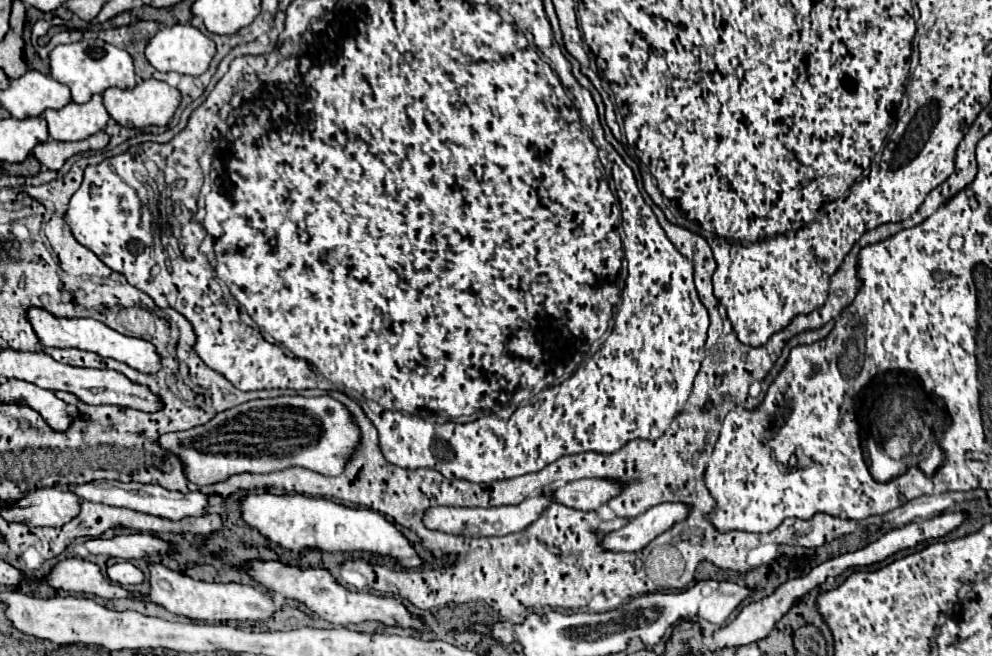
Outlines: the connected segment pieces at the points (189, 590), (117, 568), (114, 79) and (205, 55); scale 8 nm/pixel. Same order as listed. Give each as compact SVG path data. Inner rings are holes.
M162 564L150 566L150 586L152 592L148 600L162 604L172 614L186 616L190 620L202 620L202 622L246 622L246 620L264 620L274 614L276 602L270 594L260 592L254 586L244 584L216 584L216 582L200 582L192 580L190 576L182 572L174 572Z
M116 562L112 566L106 566L106 576L120 586L142 584L144 582L144 572L130 562Z
M82 40L66 46L56 46L50 52L50 70L54 80L70 88L70 92L74 94L72 100L76 104L86 104L94 94L102 94L108 88L132 90L136 86L136 74L130 54L104 40Z
M174 24L170 28L162 28L146 46L146 58L158 72L178 72L188 76L204 74L214 54L216 54L216 44L190 24Z

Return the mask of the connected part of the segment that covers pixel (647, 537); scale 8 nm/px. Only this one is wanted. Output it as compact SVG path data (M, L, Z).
M662 502L644 514L630 520L624 528L610 532L604 538L604 548L616 552L638 552L648 546L656 536L670 530L674 524L690 516L692 506L684 502Z

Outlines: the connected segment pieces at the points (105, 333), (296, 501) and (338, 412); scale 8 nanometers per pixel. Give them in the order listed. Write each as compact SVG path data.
M36 306L26 310L26 318L32 324L32 330L38 336L38 344L42 348L54 346L54 348L88 350L88 352L94 352L102 358L112 358L112 360L124 362L130 368L144 372L144 374L156 374L162 368L162 356L158 354L158 350L152 342L142 340L142 338L134 338L134 336L124 336L94 318L58 318L54 314L50 314L48 310L36 308Z
M246 494L240 498L242 520L270 542L304 554L306 550L318 552L370 552L376 556L388 556L398 562L400 568L420 568L424 560L418 556L410 540L380 512L358 506L344 506L328 498L314 498L304 494Z
M278 396L250 400L216 414L208 424L162 434L158 446L178 456L184 476L190 482L204 486L226 480L230 474L270 474L290 466L338 476L360 446L360 434L360 426L350 410L330 396Z

